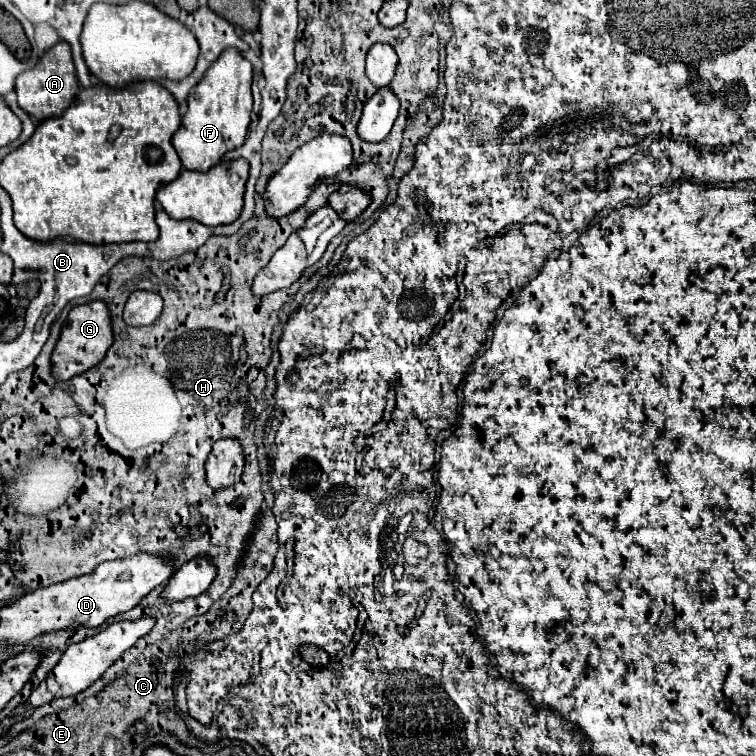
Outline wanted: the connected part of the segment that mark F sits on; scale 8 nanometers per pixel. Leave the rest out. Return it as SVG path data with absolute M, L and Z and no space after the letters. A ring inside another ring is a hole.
M228 48L192 88L188 96L188 110L172 138L172 146L176 148L186 170L206 172L218 164L228 150L244 144L252 112L252 76L254 68L244 54L238 48Z

